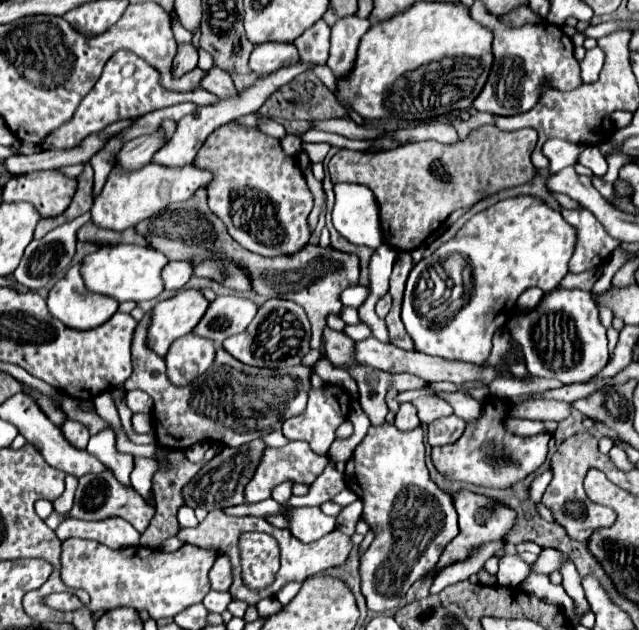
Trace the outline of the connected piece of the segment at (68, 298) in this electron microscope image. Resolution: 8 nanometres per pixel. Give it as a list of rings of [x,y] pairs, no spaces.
[[[80,263],[72,265],[66,271],[66,275],[50,289],[46,303],[48,303],[50,313],[72,329],[94,329],[94,327],[106,323],[118,311],[118,301],[116,299],[106,297],[106,295],[98,295],[98,293],[92,293],[92,291],[86,289],[86,285],[82,281],[82,275],[80,275]]]

